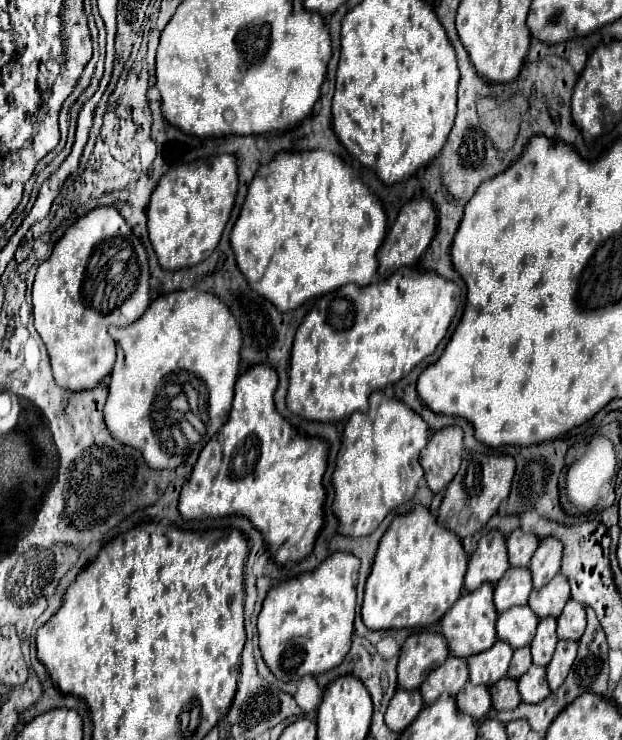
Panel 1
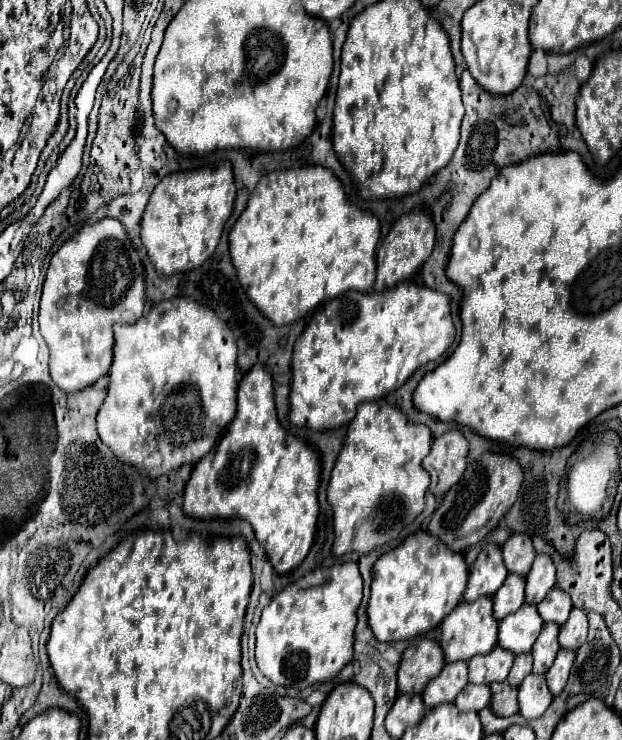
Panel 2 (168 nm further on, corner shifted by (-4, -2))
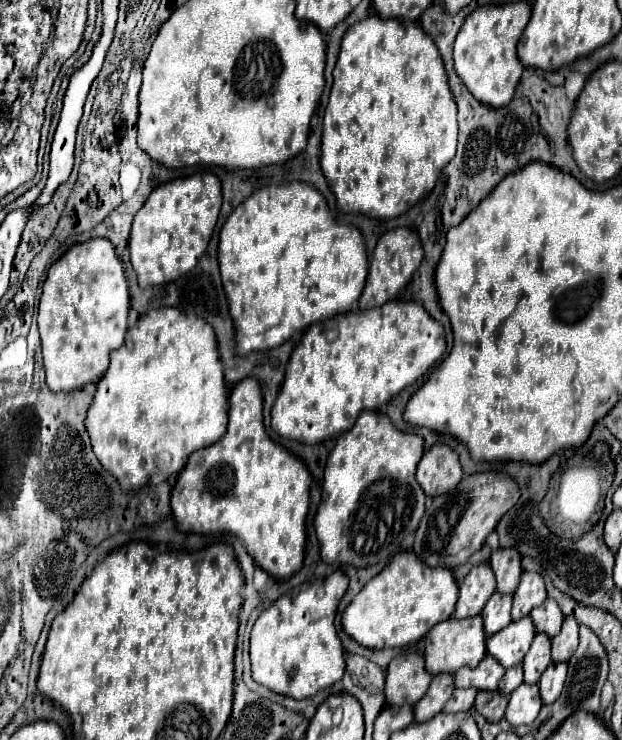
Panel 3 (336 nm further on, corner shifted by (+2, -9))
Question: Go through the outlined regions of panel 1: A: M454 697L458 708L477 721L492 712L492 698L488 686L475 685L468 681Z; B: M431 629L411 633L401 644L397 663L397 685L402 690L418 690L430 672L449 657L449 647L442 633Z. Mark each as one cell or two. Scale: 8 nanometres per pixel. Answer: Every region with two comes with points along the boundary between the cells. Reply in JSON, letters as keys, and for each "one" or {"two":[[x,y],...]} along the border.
{"A":"one","B":"one"}

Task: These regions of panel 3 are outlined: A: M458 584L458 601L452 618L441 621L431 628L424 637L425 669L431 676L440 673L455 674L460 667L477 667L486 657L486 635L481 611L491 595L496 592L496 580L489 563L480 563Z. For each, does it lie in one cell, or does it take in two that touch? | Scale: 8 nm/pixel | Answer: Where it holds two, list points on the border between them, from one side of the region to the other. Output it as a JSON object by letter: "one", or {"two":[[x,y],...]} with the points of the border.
{"A":{"two":[[479,614],[466,618],[452,618]]}}

